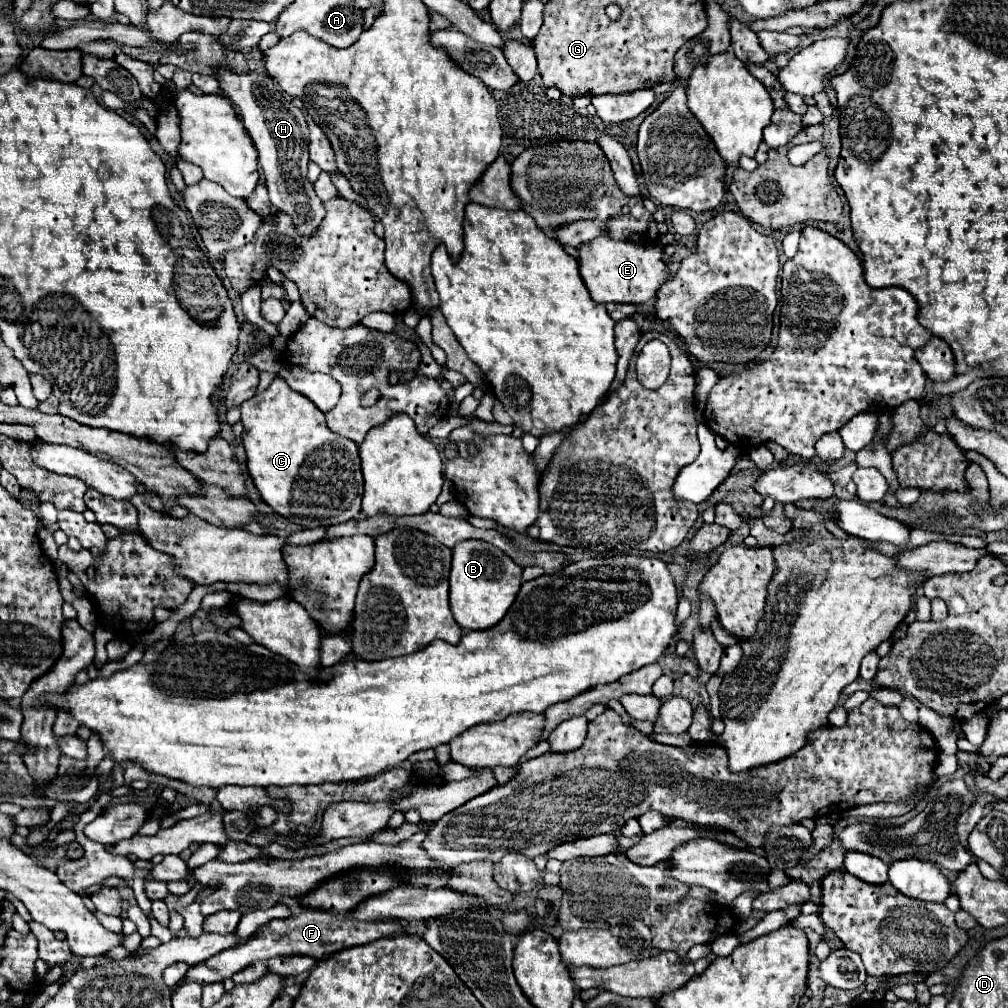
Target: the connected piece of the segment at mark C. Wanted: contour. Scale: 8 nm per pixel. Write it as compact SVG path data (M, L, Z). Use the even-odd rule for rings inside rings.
M276 378L264 392L258 392L250 400L242 402L240 408L244 424L242 442L248 456L248 472L256 488L260 490L264 502L272 506L274 512L302 528L334 526L340 522L354 520L360 514L364 482L358 446L352 440L334 434L326 426L324 414L316 406L312 406L308 398L290 390L282 378Z

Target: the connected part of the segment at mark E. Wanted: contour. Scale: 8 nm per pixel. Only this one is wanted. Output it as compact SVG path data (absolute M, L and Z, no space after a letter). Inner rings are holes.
M600 236L588 244L578 246L578 266L584 284L592 300L600 304L628 302L644 304L656 296L658 288L668 280L668 266L662 262L662 250L656 246L640 246L632 242L618 242L608 236Z

